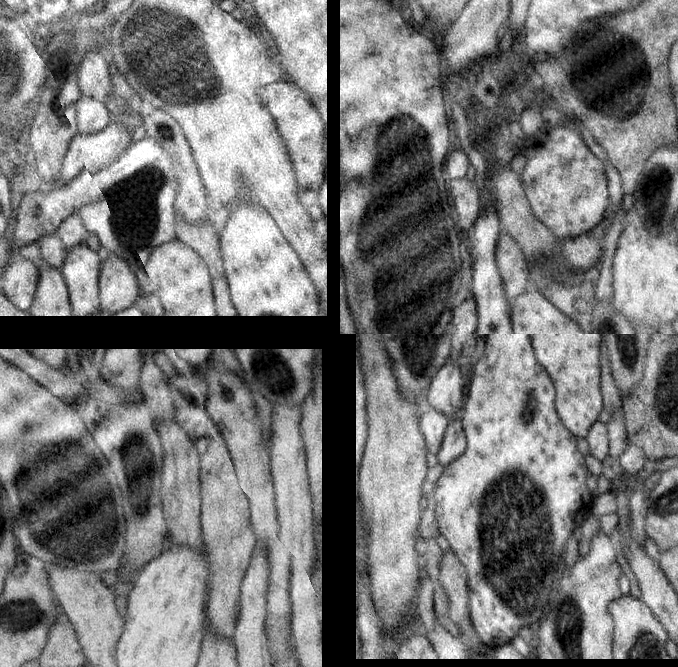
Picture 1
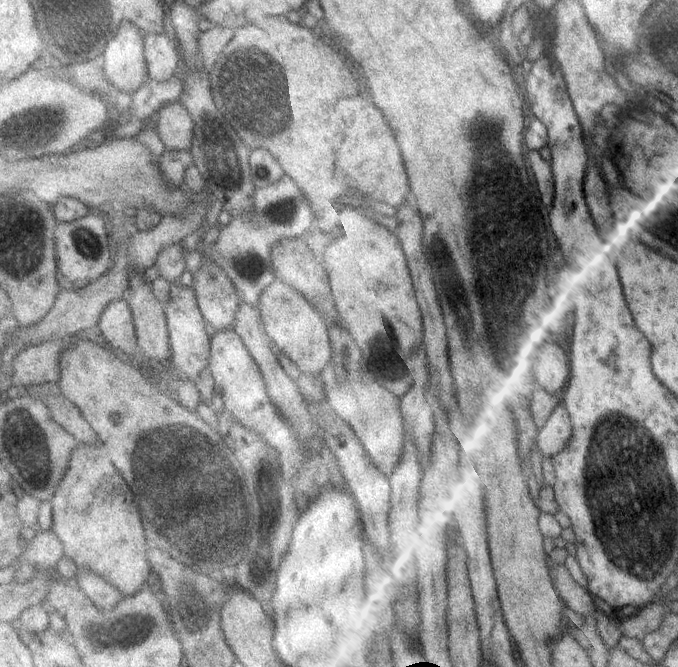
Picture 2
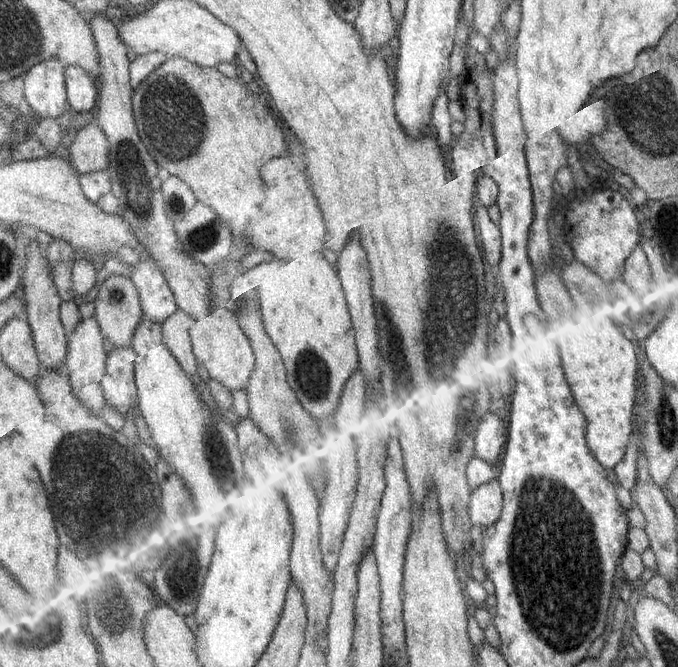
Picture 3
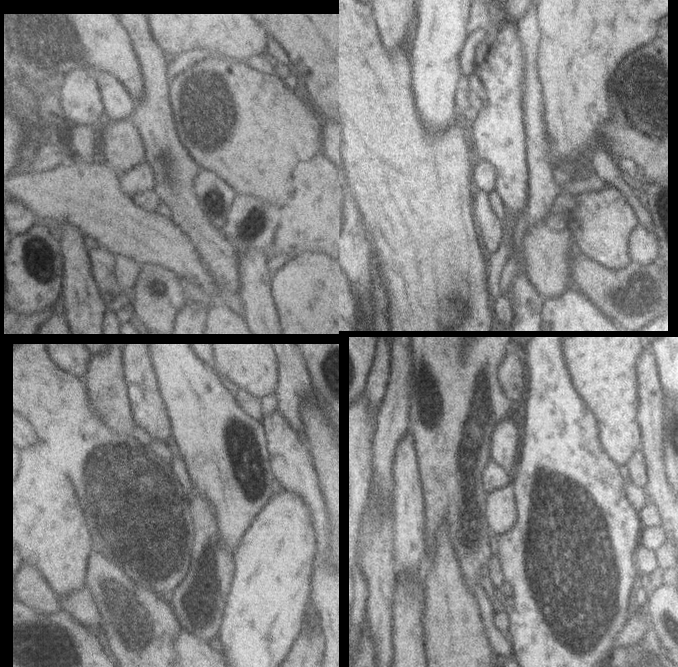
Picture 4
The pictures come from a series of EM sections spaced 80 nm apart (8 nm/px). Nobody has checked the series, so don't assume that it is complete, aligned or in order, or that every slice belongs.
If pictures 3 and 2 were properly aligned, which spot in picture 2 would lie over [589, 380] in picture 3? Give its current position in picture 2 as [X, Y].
[652, 309]

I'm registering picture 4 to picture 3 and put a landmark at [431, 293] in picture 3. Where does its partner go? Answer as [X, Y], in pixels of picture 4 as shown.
[430, 281]

